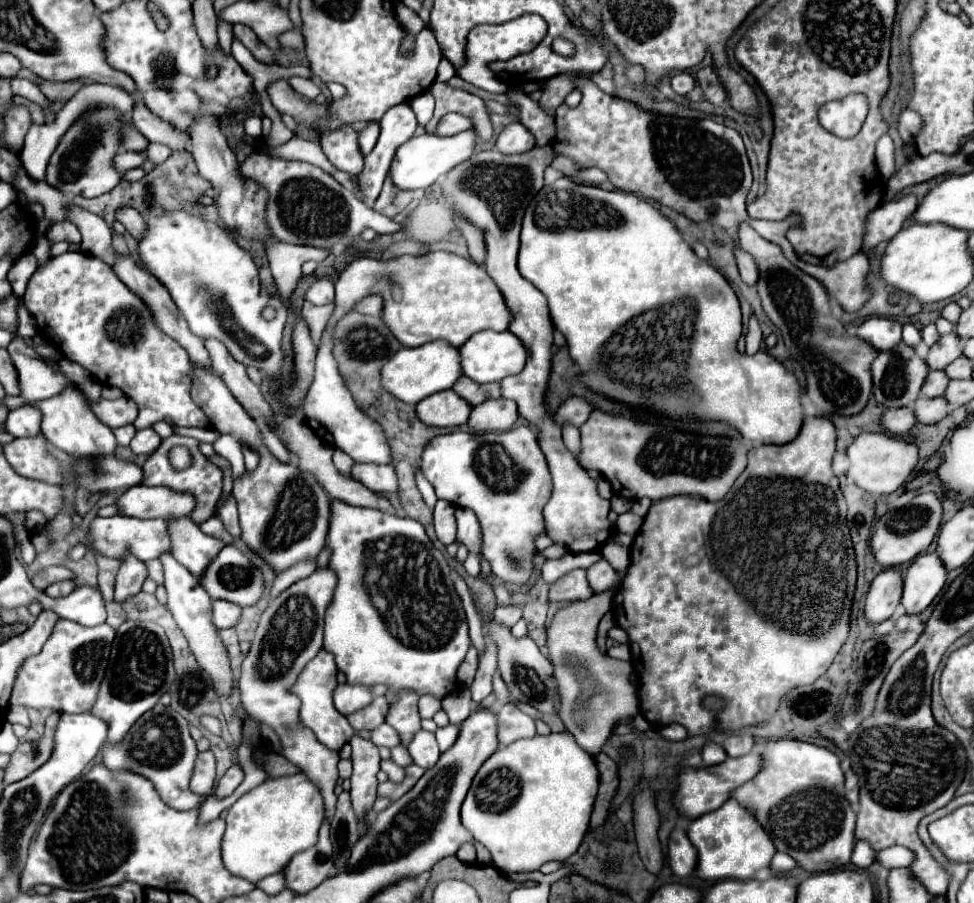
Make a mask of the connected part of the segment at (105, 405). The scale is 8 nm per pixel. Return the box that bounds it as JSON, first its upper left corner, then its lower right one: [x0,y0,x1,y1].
[88,395,138,429]

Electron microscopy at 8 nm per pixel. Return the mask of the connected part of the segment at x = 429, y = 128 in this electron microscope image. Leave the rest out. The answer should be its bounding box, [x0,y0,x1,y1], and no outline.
[426,81,492,143]

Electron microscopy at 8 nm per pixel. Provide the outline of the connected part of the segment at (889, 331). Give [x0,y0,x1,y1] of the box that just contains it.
[856,317,902,351]

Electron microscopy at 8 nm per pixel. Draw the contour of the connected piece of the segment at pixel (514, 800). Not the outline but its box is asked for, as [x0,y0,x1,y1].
[462,733,598,871]

